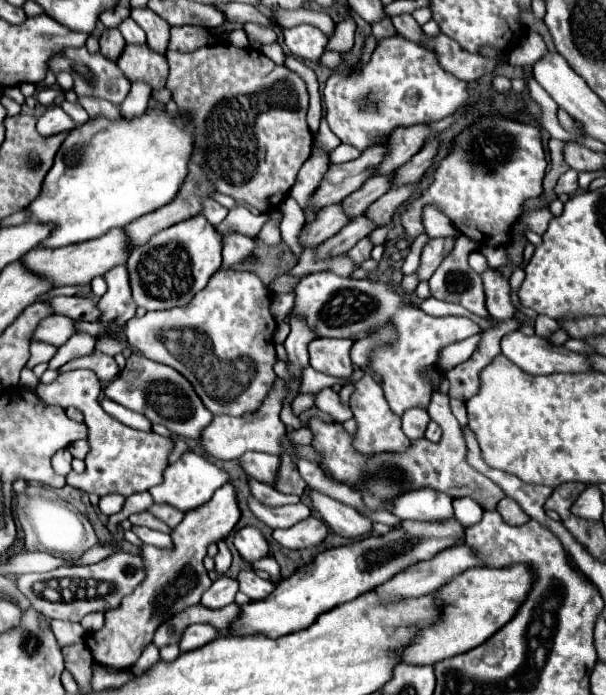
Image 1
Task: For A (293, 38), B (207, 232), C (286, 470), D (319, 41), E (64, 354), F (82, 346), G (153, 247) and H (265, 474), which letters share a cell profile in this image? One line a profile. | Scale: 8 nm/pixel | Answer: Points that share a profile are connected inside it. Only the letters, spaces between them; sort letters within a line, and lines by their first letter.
A D
B G
C
E F
H

